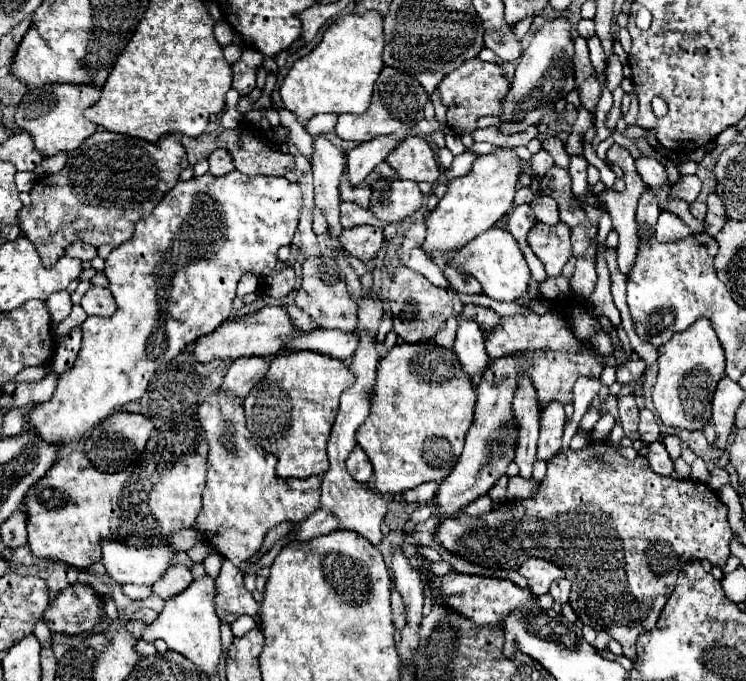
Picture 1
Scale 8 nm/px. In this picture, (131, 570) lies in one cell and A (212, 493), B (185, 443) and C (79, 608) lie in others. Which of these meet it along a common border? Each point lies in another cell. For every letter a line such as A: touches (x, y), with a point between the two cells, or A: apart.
A: apart
B: touches (127, 544)
C: apart

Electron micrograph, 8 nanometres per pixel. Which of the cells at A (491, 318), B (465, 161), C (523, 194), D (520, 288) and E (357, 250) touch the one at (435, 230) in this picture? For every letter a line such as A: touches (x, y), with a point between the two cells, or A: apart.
A: apart
B: touches (466, 173)
C: touches (514, 198)
D: touches (472, 239)
E: apart

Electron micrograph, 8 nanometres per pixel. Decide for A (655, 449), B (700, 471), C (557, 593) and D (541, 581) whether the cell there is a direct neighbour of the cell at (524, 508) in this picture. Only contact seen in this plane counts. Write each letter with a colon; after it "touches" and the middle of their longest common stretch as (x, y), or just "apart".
A: touches (653, 468)
B: touches (697, 481)
C: touches (570, 588)
D: touches (547, 561)

